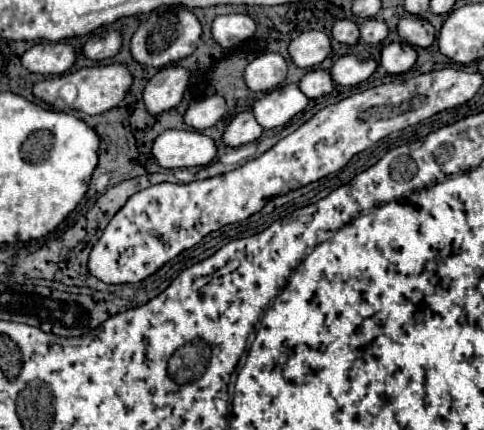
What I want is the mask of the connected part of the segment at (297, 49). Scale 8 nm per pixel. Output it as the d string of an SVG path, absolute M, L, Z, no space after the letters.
M321 30L303 32L289 44L289 56L293 64L305 70L319 66L327 58L329 52L331 52L329 36L323 34Z

